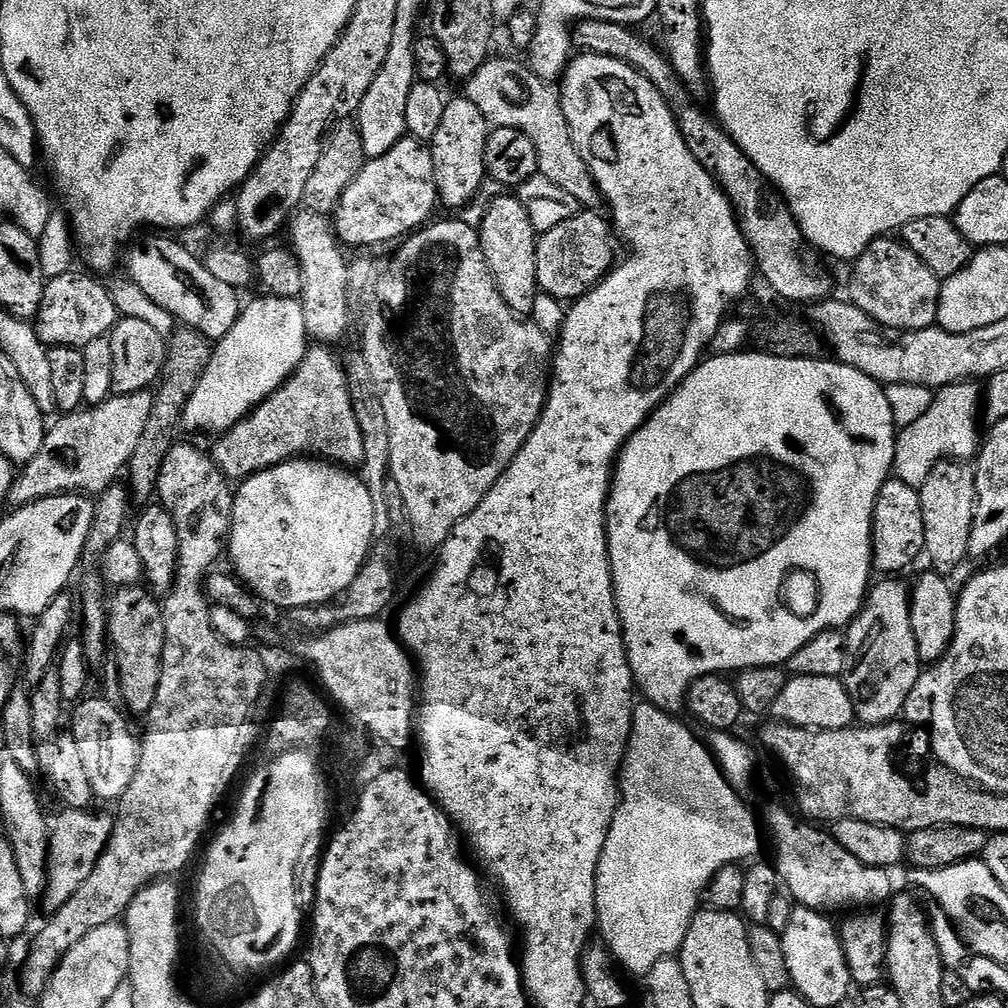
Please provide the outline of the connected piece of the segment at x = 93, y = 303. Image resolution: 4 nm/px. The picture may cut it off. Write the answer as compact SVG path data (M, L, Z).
M76 270L68 271L61 277L47 281L42 294L41 306L34 319L36 336L48 348L78 348L83 350L90 342L105 339L118 321L116 301L113 293L91 280L93 277L79 276Z

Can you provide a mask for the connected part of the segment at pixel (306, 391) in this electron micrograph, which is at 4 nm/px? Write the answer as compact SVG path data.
M328 346L309 347L303 362L289 379L244 420L219 437L220 453L215 453L214 459L229 481L243 482L255 472L309 454L337 466L362 464L363 436L355 417L348 374L345 365L340 365L332 352Z

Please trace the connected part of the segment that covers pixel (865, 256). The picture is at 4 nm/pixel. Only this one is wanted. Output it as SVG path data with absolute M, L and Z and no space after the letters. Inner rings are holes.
M881 238L875 240L861 256L855 257L852 268L852 281L849 282L848 288L850 299L853 304L857 304L871 320L875 320L881 329L897 328L897 333L917 332L923 328L933 327L937 323L936 315L938 314L939 294L941 288L941 279L910 250L908 245L896 238Z

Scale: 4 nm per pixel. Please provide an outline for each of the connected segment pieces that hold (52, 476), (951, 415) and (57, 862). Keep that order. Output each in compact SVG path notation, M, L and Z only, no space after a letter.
M148 390L128 396L113 395L89 412L77 410L61 415L61 420L45 431L38 454L23 465L12 484L7 503L18 509L35 500L45 500L47 496L105 492L119 477L116 475L119 472L121 475L128 467L134 446L138 446L138 438L146 426L146 418L150 416L152 397L153 393Z
M973 383L948 384L933 395L930 410L926 410L917 422L901 429L896 439L893 473L897 479L914 489L925 484L934 466L949 459L968 460L978 450L980 433L976 430L976 418L980 416L982 398Z
M64 808L53 819L48 833L48 867L44 884L45 913L57 912L74 894L78 894L82 882L90 878L94 866L98 866L98 858L104 853L108 839L112 833L113 813L94 812L95 810L82 810Z

